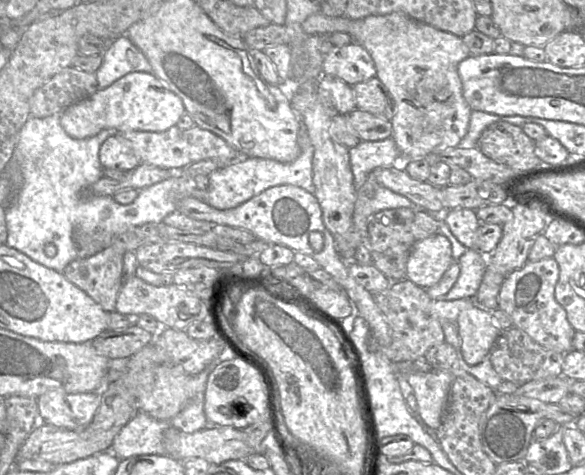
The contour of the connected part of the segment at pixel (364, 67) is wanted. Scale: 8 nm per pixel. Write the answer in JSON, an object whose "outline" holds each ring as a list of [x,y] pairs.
{"outline":[[[352,42],[333,46],[323,57],[322,72],[354,86],[376,77],[376,66],[370,53],[358,43]]]}

